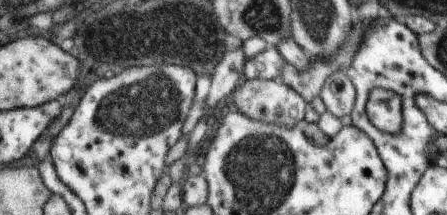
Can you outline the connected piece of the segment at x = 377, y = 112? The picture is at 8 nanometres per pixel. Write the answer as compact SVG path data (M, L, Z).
M375 89L367 101L367 115L380 131L396 135L401 128L401 99L392 90Z

